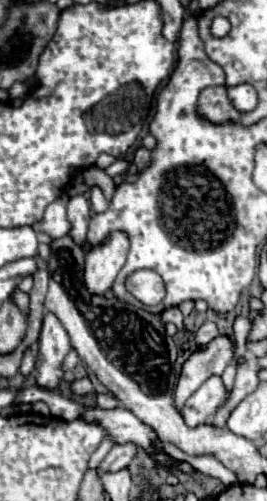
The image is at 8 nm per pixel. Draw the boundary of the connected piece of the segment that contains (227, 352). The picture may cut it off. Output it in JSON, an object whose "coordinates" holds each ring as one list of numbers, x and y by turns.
{"coordinates":[[218,334,206,346,198,346,182,366,176,390,174,408,180,410,184,402,210,378,220,376,234,356,234,340,226,334]]}

